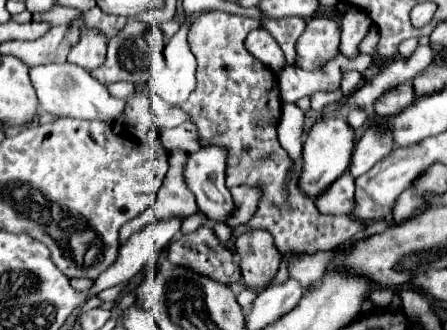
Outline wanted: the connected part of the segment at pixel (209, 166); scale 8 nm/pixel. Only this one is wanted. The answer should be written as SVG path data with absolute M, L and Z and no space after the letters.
M220 146L192 152L184 164L184 180L196 196L198 210L212 222L224 222L234 210L230 190L224 184L224 170L226 150Z

